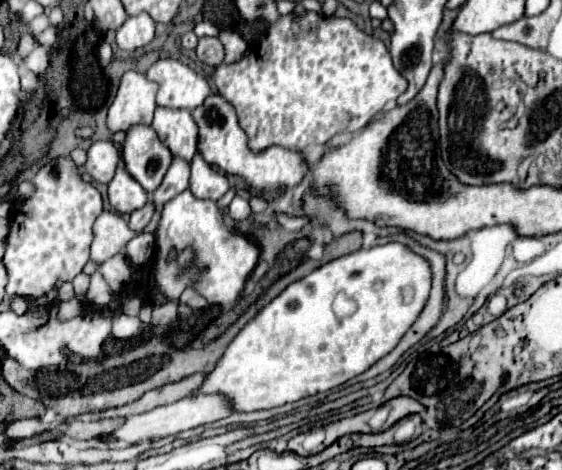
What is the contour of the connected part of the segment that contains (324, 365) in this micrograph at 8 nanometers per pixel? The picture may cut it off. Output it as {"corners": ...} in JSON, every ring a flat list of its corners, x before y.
{"corners":[[398,242,360,248,358,252,336,258,310,272,306,278,292,282,280,296,262,308,230,342,216,368,200,386,200,392,222,392,234,410,254,412,332,390,368,370,400,342,404,332,408,332,416,316,424,310,430,286,432,270,428,260]]}

